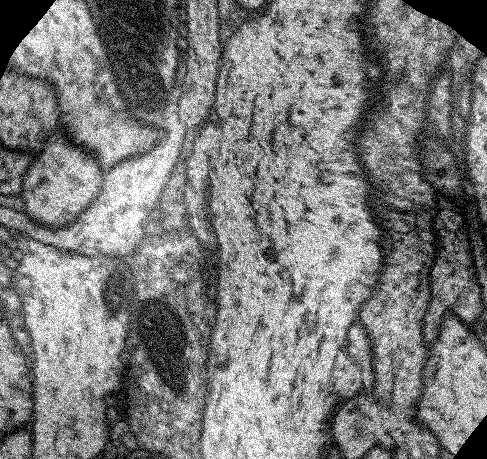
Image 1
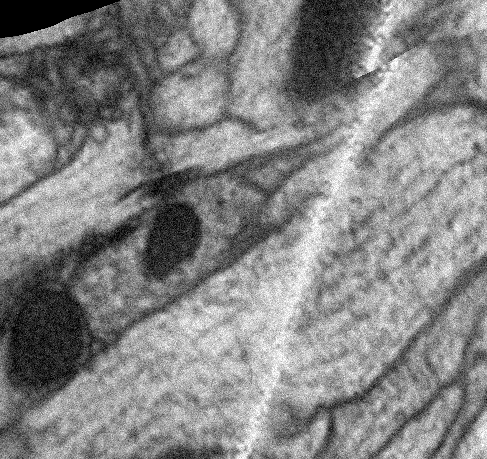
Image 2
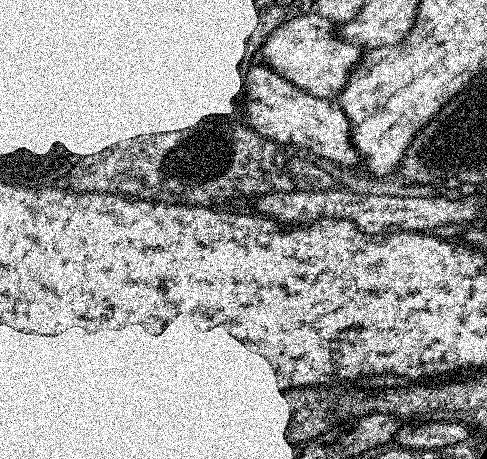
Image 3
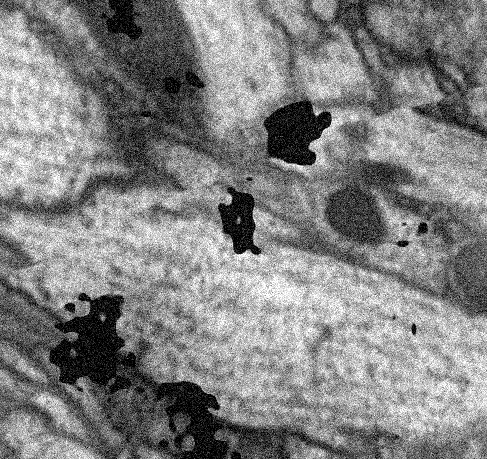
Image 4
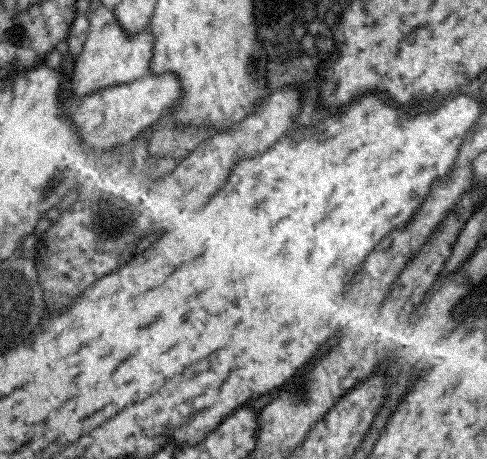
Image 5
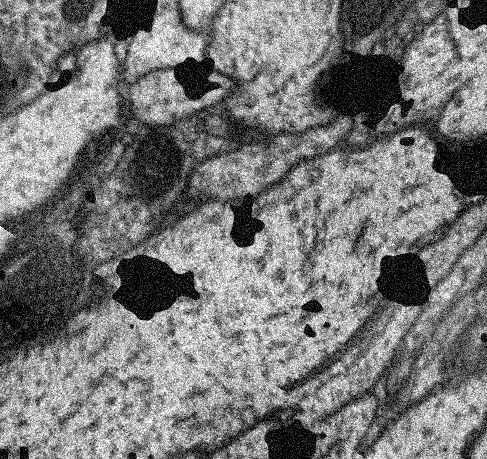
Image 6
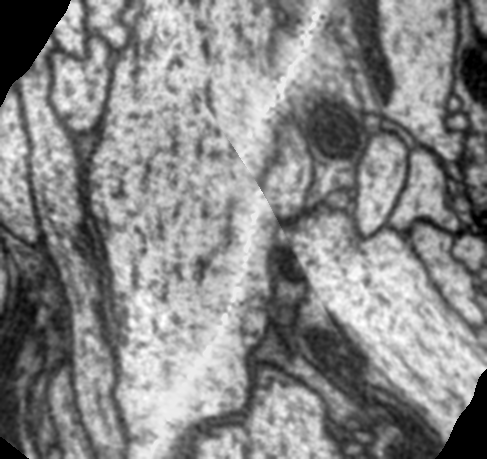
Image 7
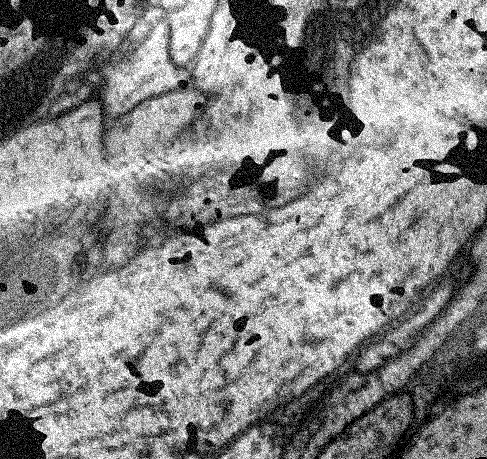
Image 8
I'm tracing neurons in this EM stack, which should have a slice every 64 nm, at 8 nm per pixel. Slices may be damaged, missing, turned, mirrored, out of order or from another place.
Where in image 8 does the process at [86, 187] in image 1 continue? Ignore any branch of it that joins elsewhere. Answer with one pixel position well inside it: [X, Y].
[147, 73]

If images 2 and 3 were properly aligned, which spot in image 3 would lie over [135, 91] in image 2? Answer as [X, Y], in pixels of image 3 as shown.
[282, 10]

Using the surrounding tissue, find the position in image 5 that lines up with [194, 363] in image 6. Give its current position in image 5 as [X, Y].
[159, 360]

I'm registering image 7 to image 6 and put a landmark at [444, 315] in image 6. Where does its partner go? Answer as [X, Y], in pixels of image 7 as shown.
[48, 350]

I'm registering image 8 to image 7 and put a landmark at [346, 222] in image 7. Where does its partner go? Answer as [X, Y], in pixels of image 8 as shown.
[211, 125]

